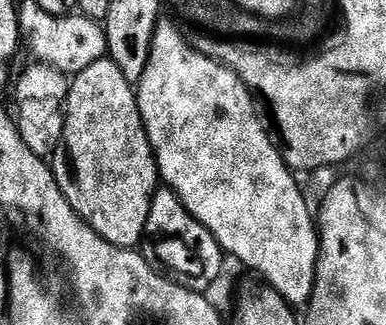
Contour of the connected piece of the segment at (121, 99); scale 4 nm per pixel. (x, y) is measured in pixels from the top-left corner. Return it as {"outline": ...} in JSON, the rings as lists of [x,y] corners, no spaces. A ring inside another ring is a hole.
{"outline":[[[110,57],[93,61],[89,69],[70,80],[61,143],[67,146],[68,163],[54,161],[53,170],[69,205],[113,246],[138,248],[161,180],[143,127],[136,88]]]}

